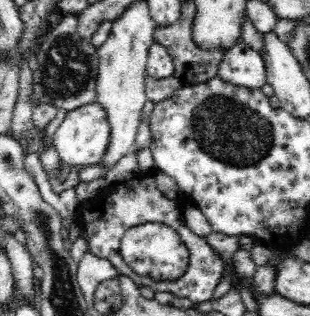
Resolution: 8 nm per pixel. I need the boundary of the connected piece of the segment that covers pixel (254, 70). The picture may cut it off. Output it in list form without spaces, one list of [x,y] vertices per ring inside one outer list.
[[[242,38],[226,50],[217,75],[223,81],[246,88],[261,88],[267,82],[264,60]]]

